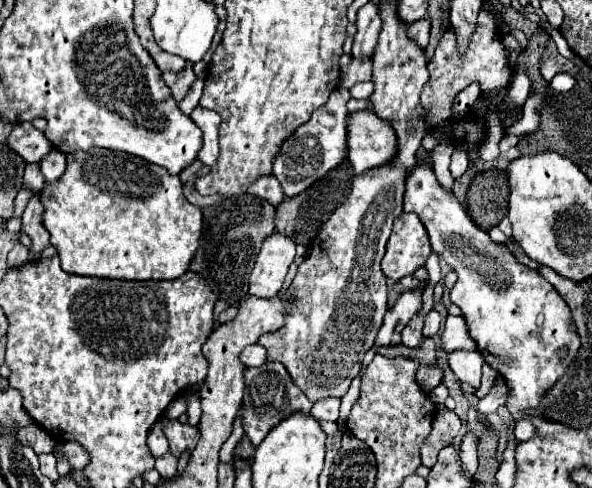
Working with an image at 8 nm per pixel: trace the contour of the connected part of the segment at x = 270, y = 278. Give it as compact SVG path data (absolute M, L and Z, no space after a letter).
M274 231L270 237L266 237L250 273L250 293L258 297L274 297L282 289L294 255L296 243L284 233Z

